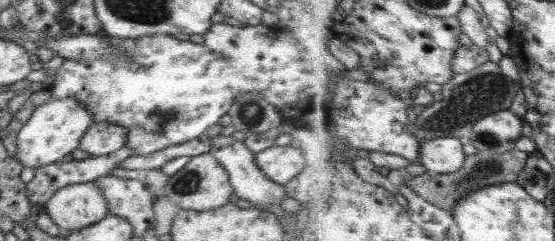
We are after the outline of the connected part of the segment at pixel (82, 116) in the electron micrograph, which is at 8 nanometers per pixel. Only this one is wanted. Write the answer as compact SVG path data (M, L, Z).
M74 98L50 99L36 105L31 118L17 133L16 161L33 170L54 162L62 161L64 156L79 148L82 138L94 123L93 114L84 103Z

